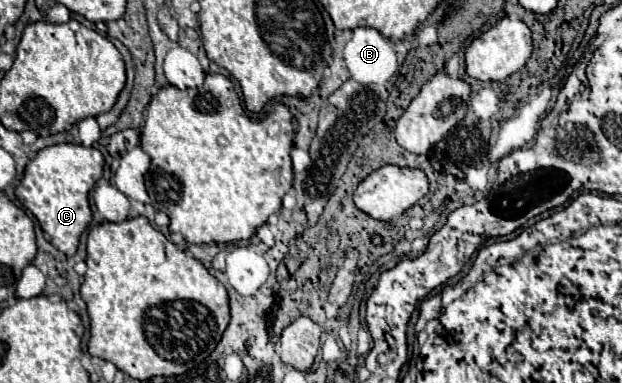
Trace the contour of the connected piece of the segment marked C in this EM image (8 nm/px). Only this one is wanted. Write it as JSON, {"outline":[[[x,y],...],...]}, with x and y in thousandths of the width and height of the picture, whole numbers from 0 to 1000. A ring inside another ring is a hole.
{"outline":[[[90,376],[64,392],[39,444],[39,465],[26,486],[29,522],[58,564],[80,632],[103,663],[116,668],[125,653],[132,606],[148,574],[141,507],[164,465],[167,407],[154,386],[129,376]]]}

